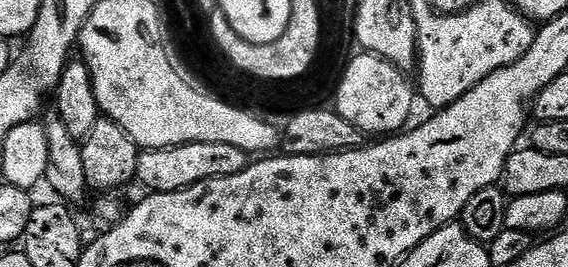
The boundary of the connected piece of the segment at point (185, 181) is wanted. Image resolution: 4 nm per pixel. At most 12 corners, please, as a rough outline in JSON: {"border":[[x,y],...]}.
{"border":[[222,141],[143,149],[135,179],[173,193],[247,168]]}

